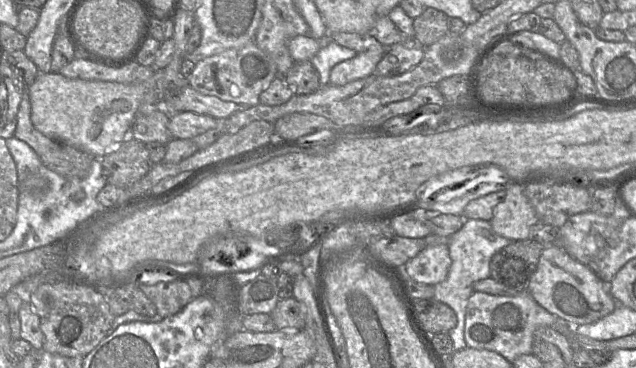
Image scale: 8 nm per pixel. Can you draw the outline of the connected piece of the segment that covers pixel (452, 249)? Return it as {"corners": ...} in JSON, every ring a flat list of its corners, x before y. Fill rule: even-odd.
{"corners":[[464,219,462,228,449,237,448,248,452,264,447,278,434,286,433,298,447,304,456,313,457,324,448,332,453,341,454,352,467,347,464,337,466,308,474,292,474,283,490,277,492,256,512,242,515,241,497,235,492,230,490,221,480,219]]}

